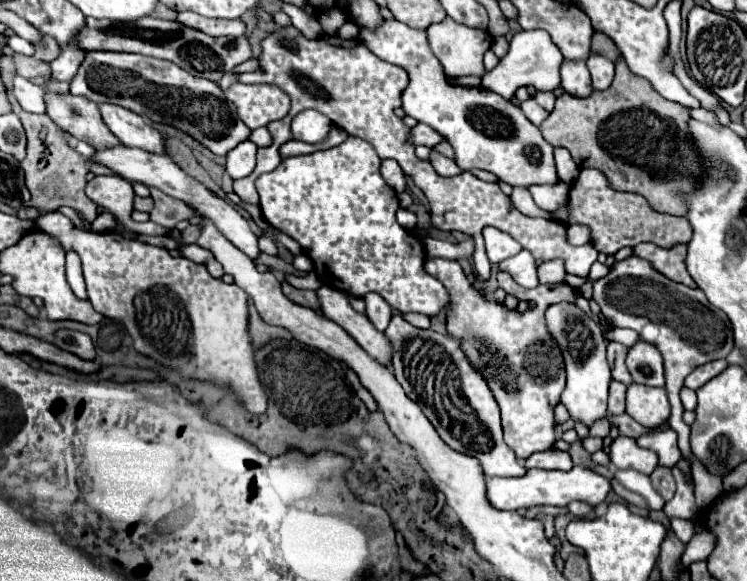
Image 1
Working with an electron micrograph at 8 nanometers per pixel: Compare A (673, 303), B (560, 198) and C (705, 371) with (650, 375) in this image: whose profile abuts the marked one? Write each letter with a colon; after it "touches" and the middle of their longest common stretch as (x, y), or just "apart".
A: touches (661, 356)
B: apart
C: apart

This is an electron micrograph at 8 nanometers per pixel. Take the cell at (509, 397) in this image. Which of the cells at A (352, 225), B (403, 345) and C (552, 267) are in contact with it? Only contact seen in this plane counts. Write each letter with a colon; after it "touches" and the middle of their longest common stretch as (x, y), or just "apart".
A: touches (440, 281)
B: touches (492, 393)
C: touches (551, 283)

